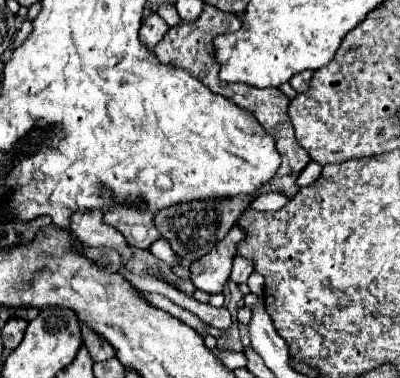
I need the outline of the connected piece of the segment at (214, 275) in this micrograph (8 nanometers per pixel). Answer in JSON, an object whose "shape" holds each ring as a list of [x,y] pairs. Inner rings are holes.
{"shape":[[[233,226],[225,236],[225,240],[221,240],[221,244],[213,248],[213,252],[197,260],[197,264],[191,264],[191,282],[195,284],[195,288],[205,290],[207,294],[221,292],[225,282],[229,280],[237,244],[243,240],[245,240],[245,230]]]}

